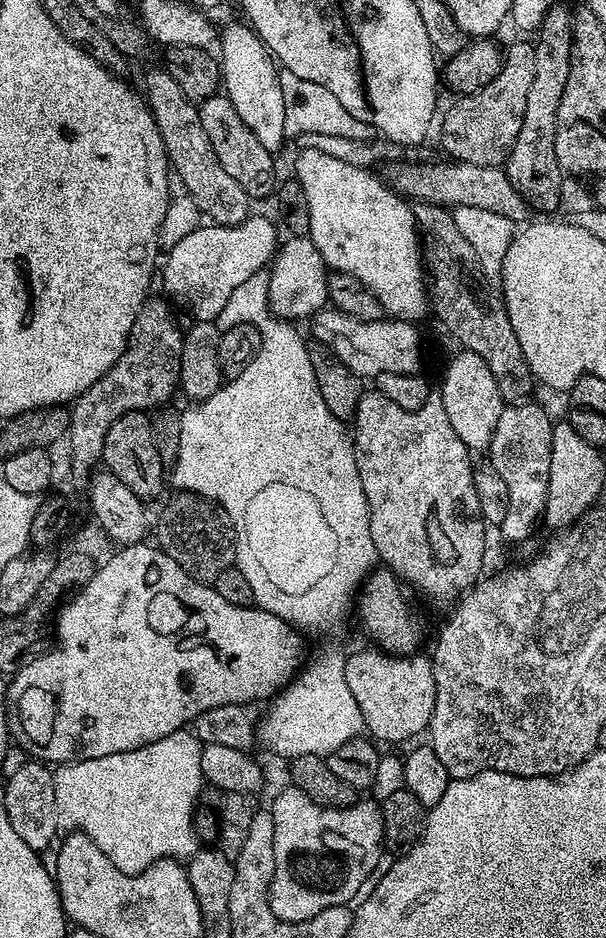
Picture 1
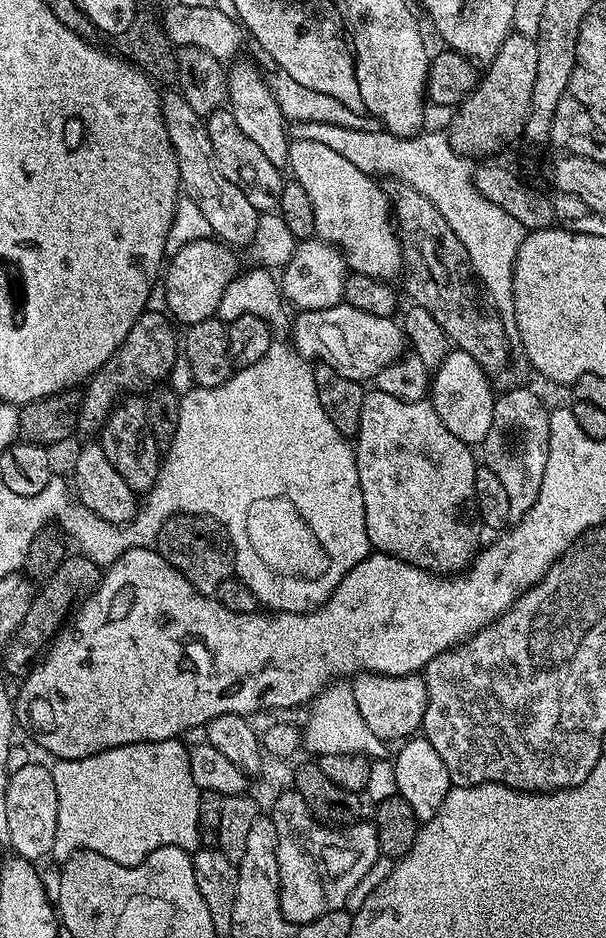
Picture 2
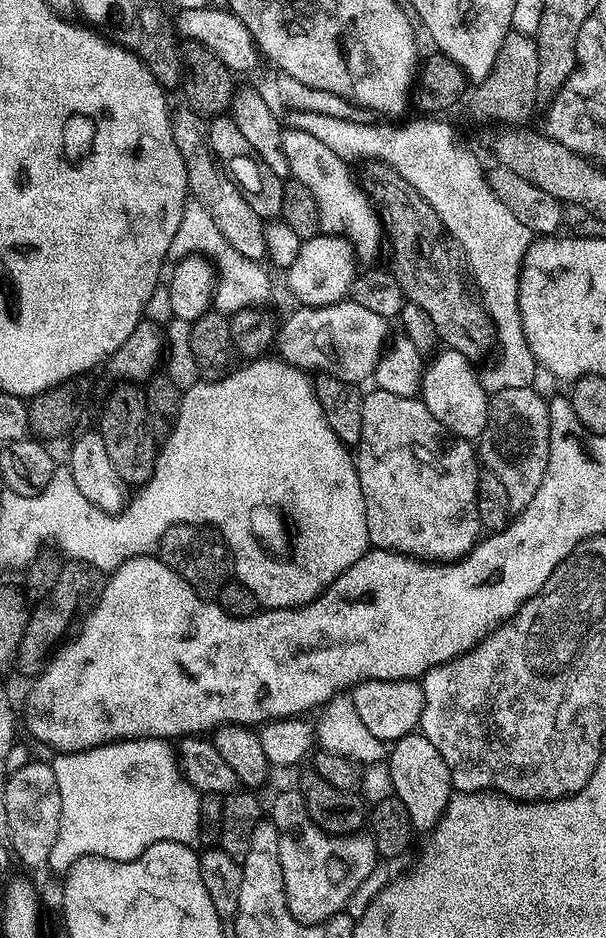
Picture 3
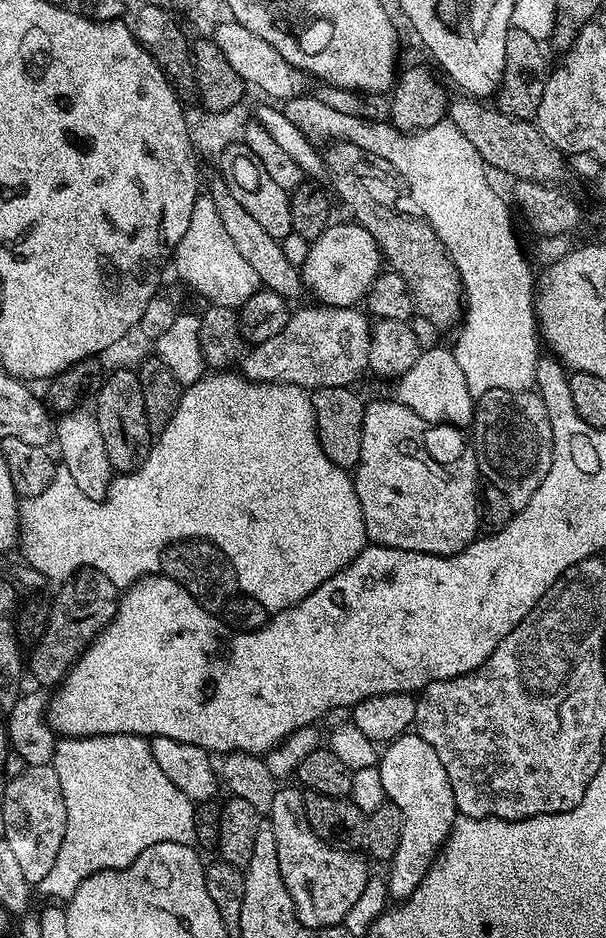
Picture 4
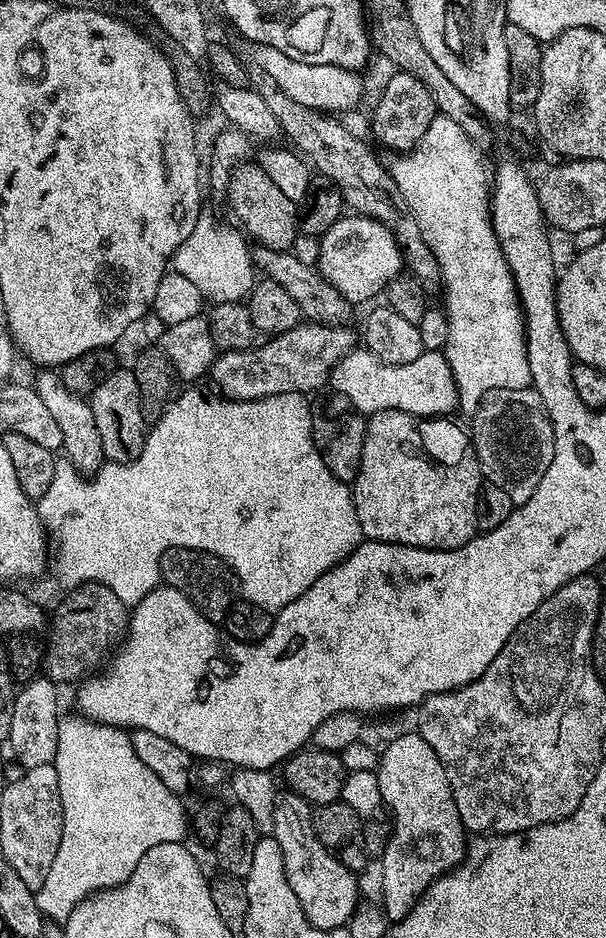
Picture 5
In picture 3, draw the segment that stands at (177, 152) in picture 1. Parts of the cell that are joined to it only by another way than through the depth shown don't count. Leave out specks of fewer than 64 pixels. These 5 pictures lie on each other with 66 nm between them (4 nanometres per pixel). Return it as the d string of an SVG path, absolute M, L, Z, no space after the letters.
M191 110L183 111L177 111L173 115L172 129L188 167L188 191L191 199L206 206L210 218L214 218L214 226L222 230L222 238L226 238L226 242L230 242L230 246L234 246L238 254L251 260L263 261L269 255L265 221L261 220L258 214L254 214L254 210L250 210L250 202L246 202L244 193L232 181L227 168L216 159L214 150L208 144L206 128L201 117Z

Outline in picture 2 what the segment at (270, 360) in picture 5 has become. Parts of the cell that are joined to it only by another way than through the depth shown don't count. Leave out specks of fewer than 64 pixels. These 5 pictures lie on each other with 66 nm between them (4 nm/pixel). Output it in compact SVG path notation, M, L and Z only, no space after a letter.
M343 302L322 310L300 312L297 317L297 320L295 317L290 324L290 333L292 332L290 343L298 355L303 356L309 362L319 362L330 366L347 380L375 381L378 370L390 366L395 360L405 355L404 330L393 317L378 318L378 314L366 314L366 310L358 310Z

